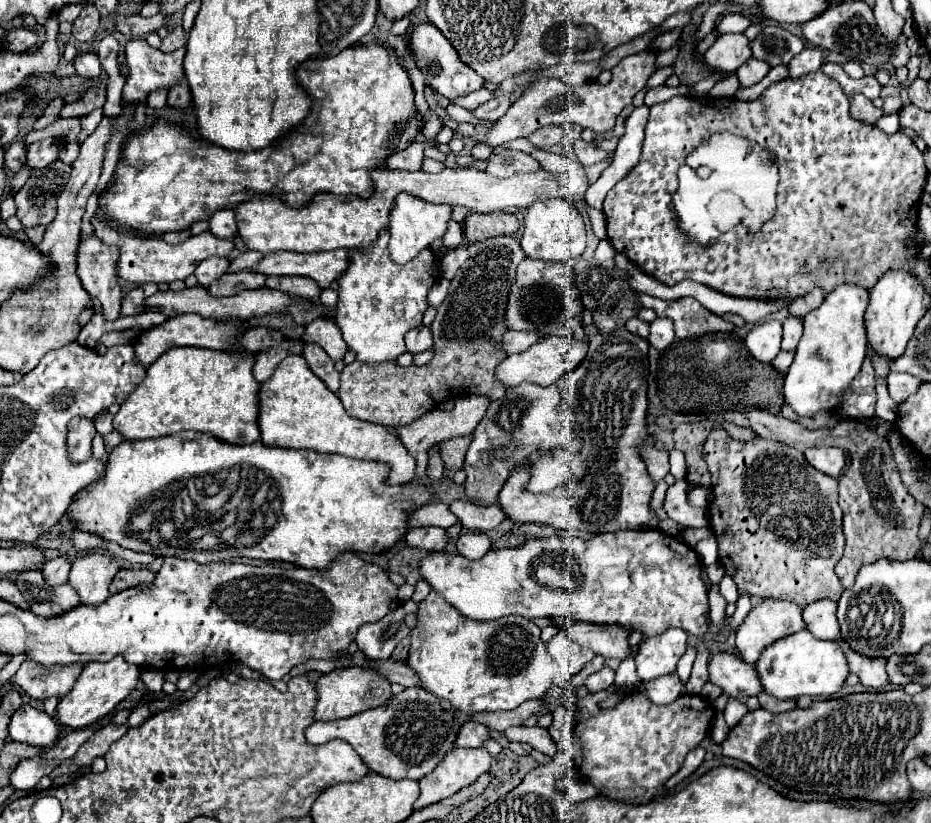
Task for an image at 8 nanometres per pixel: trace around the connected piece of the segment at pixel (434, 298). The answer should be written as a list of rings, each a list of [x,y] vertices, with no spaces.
[[[440,278],[440,280],[436,280],[436,284],[430,288],[430,292],[428,292],[428,302],[430,302],[430,306],[440,306],[442,304],[442,300],[446,298],[446,294],[448,294],[448,284],[450,284],[450,280],[446,280],[446,278]]]

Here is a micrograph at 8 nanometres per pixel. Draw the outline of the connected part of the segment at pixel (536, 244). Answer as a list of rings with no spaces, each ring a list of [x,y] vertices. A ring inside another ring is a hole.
[[[566,198],[538,200],[524,212],[524,232],[520,246],[528,258],[538,260],[576,260],[586,248],[586,228],[580,210],[574,208]]]

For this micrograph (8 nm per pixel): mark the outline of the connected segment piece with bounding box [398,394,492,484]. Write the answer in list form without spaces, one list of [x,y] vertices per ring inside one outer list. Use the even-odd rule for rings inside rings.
[[[478,394],[458,396],[456,406],[452,410],[436,408],[436,410],[426,412],[418,422],[414,422],[406,428],[398,428],[398,438],[402,438],[402,444],[406,448],[410,448],[410,454],[418,456],[418,476],[416,476],[418,484],[424,484],[426,478],[428,478],[428,474],[426,474],[426,468],[428,468],[426,448],[430,448],[430,444],[434,444],[434,442],[450,440],[450,438],[456,438],[456,436],[470,436],[476,430],[476,426],[482,422],[482,416],[488,412],[490,404],[492,404],[492,400],[486,398],[486,396],[478,396]]]

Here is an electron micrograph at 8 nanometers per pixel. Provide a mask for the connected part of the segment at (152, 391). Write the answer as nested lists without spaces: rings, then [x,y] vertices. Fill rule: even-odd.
[[[170,348],[168,352],[164,352],[152,366],[148,366],[146,370],[146,378],[144,382],[128,396],[128,400],[120,406],[118,414],[114,416],[114,428],[126,438],[126,440],[144,440],[144,438],[158,438],[158,436],[170,436],[182,430],[196,430],[196,432],[206,432],[212,434],[216,438],[228,440],[232,444],[248,444],[248,442],[256,442],[260,440],[260,426],[258,426],[258,388],[262,386],[260,382],[256,382],[252,368],[256,364],[256,354],[254,352],[222,352],[222,350],[210,350],[210,348]]]

